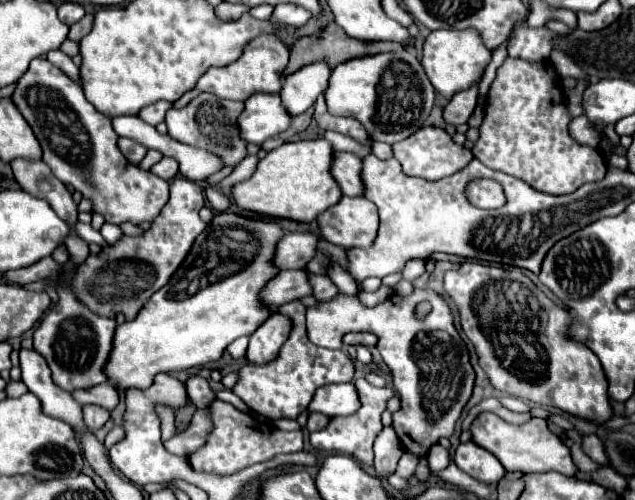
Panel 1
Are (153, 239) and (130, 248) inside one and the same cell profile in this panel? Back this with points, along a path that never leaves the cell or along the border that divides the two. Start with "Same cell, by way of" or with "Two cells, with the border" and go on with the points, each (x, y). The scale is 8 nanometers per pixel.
Same cell, by way of (141, 244)

